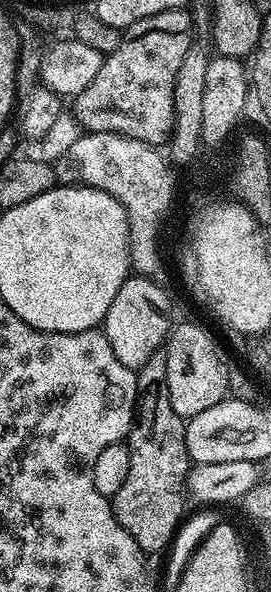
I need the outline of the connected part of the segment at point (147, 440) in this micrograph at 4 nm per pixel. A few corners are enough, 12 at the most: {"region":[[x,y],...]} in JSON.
{"region":[[159,350],[137,369],[114,517],[142,553],[184,520],[192,461]]}

